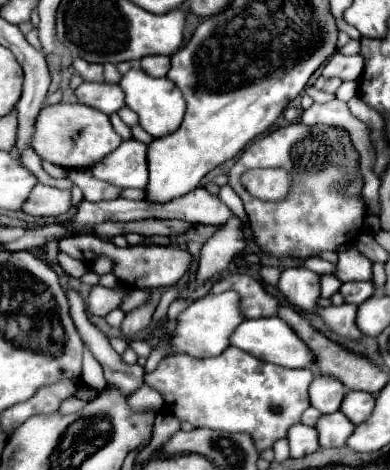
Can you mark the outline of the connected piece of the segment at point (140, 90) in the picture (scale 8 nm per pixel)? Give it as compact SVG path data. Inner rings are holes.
M133 64L129 68L129 72L125 72L121 76L119 86L125 92L125 104L133 112L137 112L141 128L145 132L149 132L151 136L157 136L157 138L167 136L181 126L181 120L185 114L185 100L181 96L181 90L173 82L169 82L167 78L153 78L147 72L141 72L141 66Z

